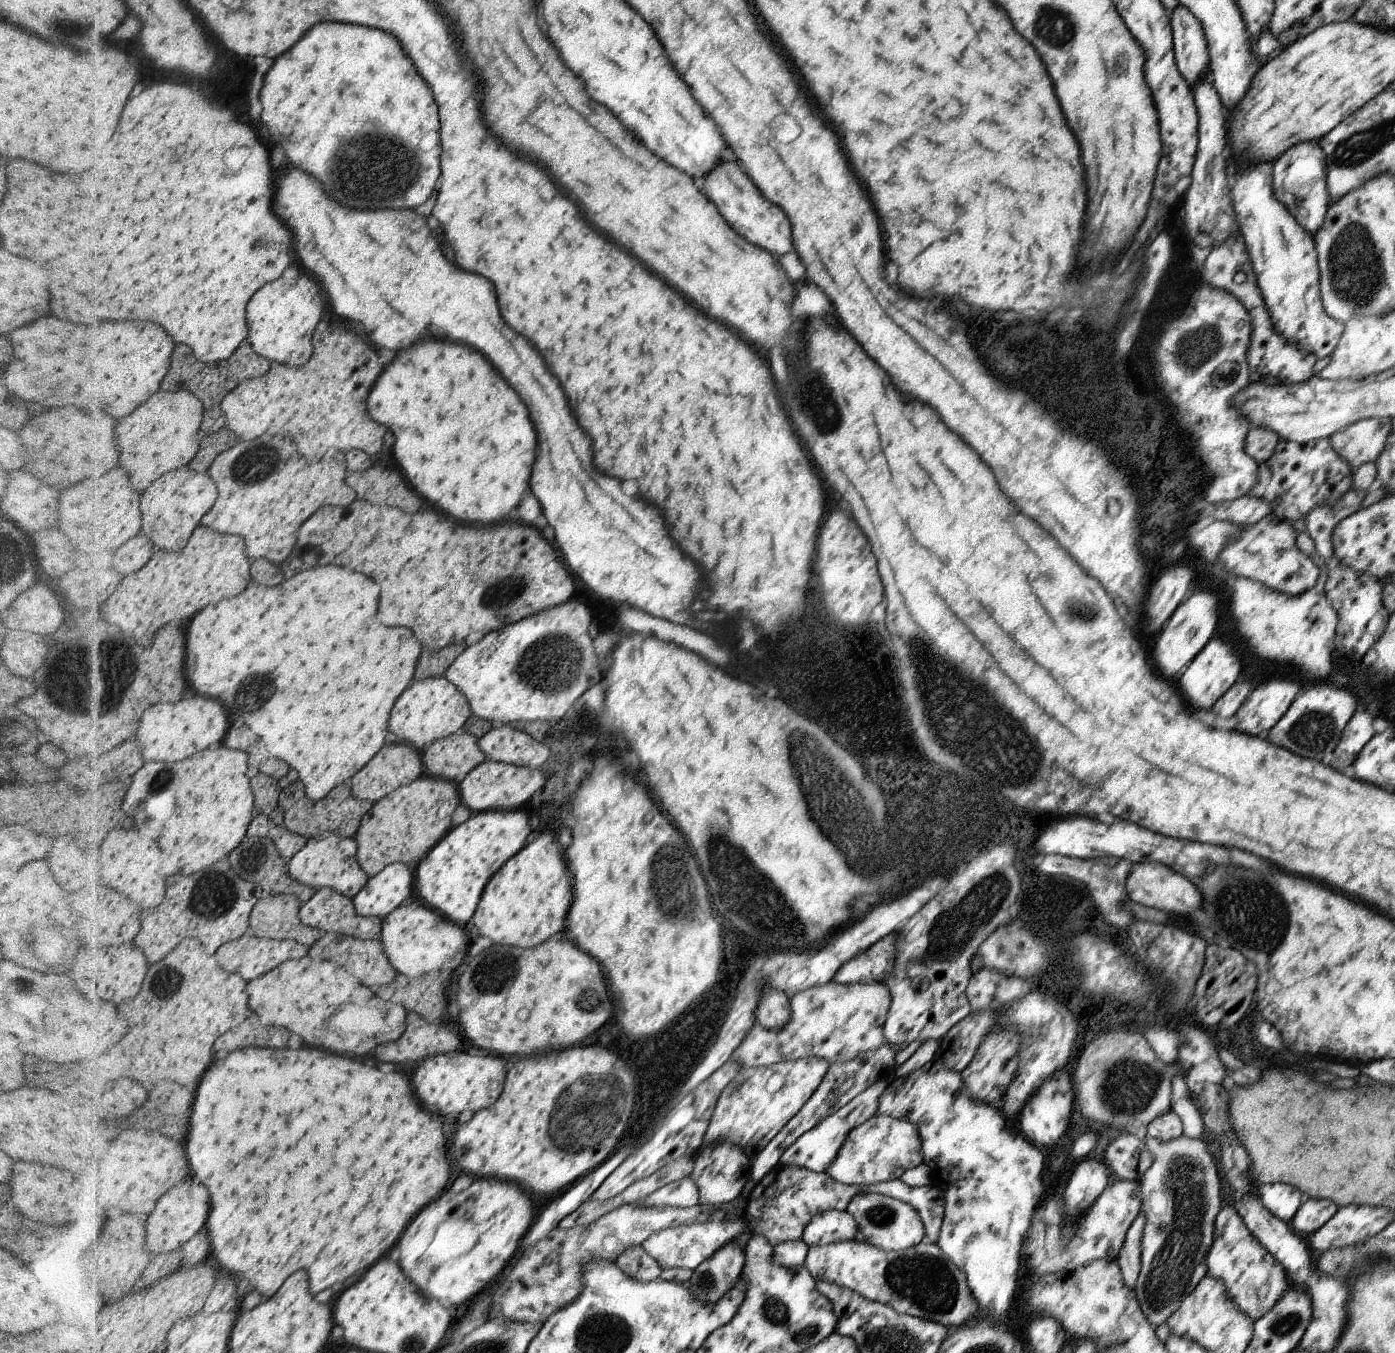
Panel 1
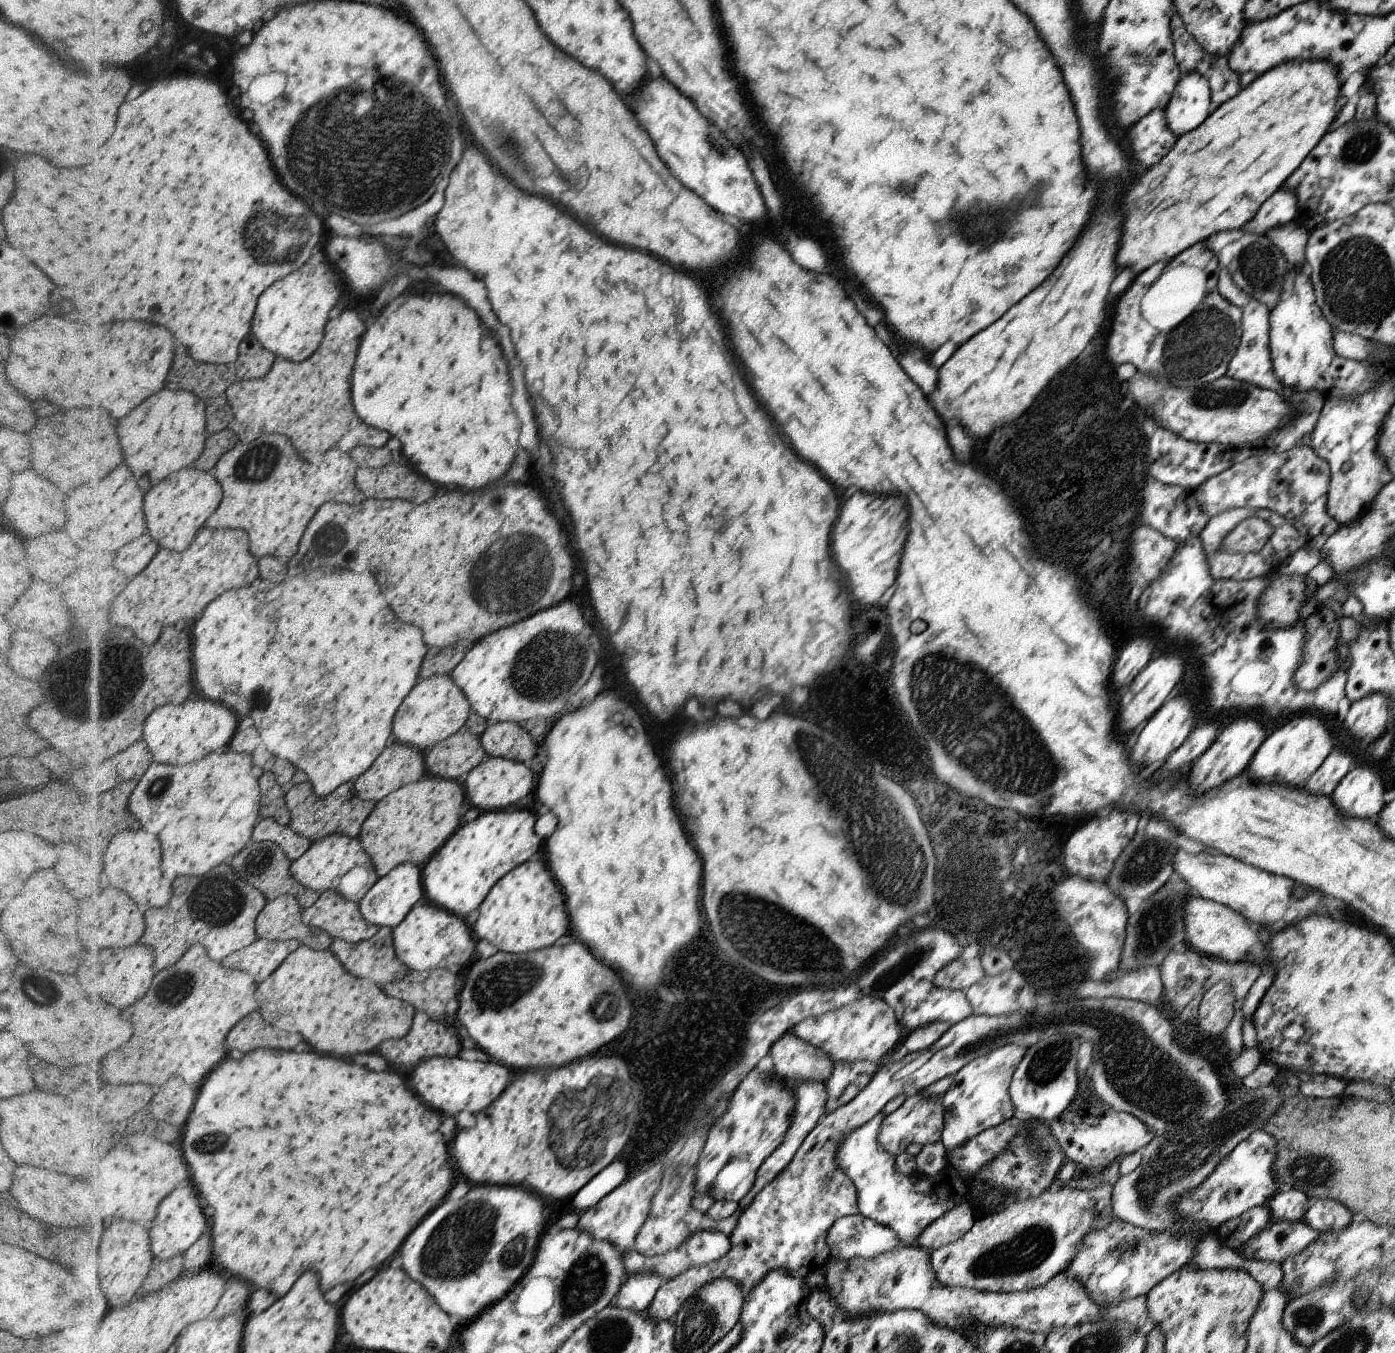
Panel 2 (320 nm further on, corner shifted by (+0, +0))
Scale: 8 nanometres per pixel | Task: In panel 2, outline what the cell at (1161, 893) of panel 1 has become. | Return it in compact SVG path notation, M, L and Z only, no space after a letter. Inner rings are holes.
M1187 895L1184 900L1185 932L1188 947L1195 952L1228 963L1238 963L1247 959L1252 946L1264 939L1264 934L1232 908L1207 900L1197 895Z

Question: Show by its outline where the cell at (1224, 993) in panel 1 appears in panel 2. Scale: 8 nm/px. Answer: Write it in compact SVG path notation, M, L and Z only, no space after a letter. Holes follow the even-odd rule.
M1222 980L1210 988L1199 1005L1197 1019L1202 1030L1214 1035L1224 1034L1232 1018L1234 1018L1236 1001L1230 982Z

